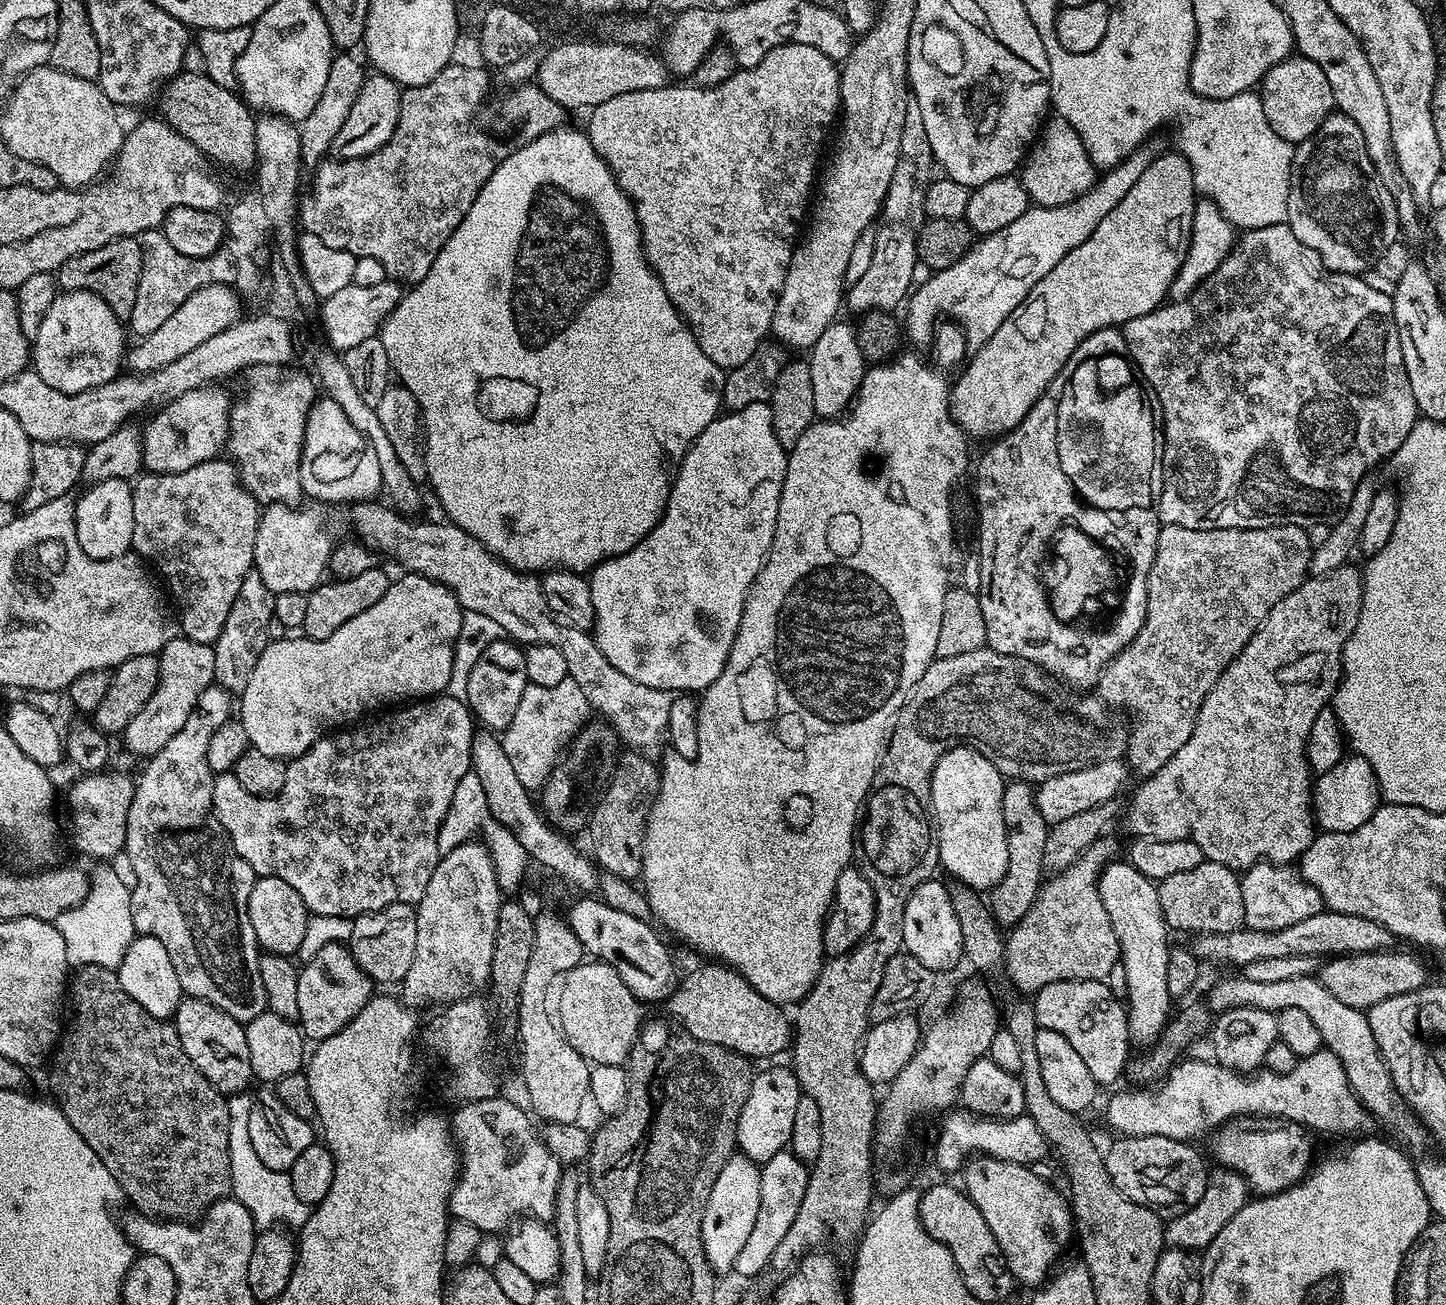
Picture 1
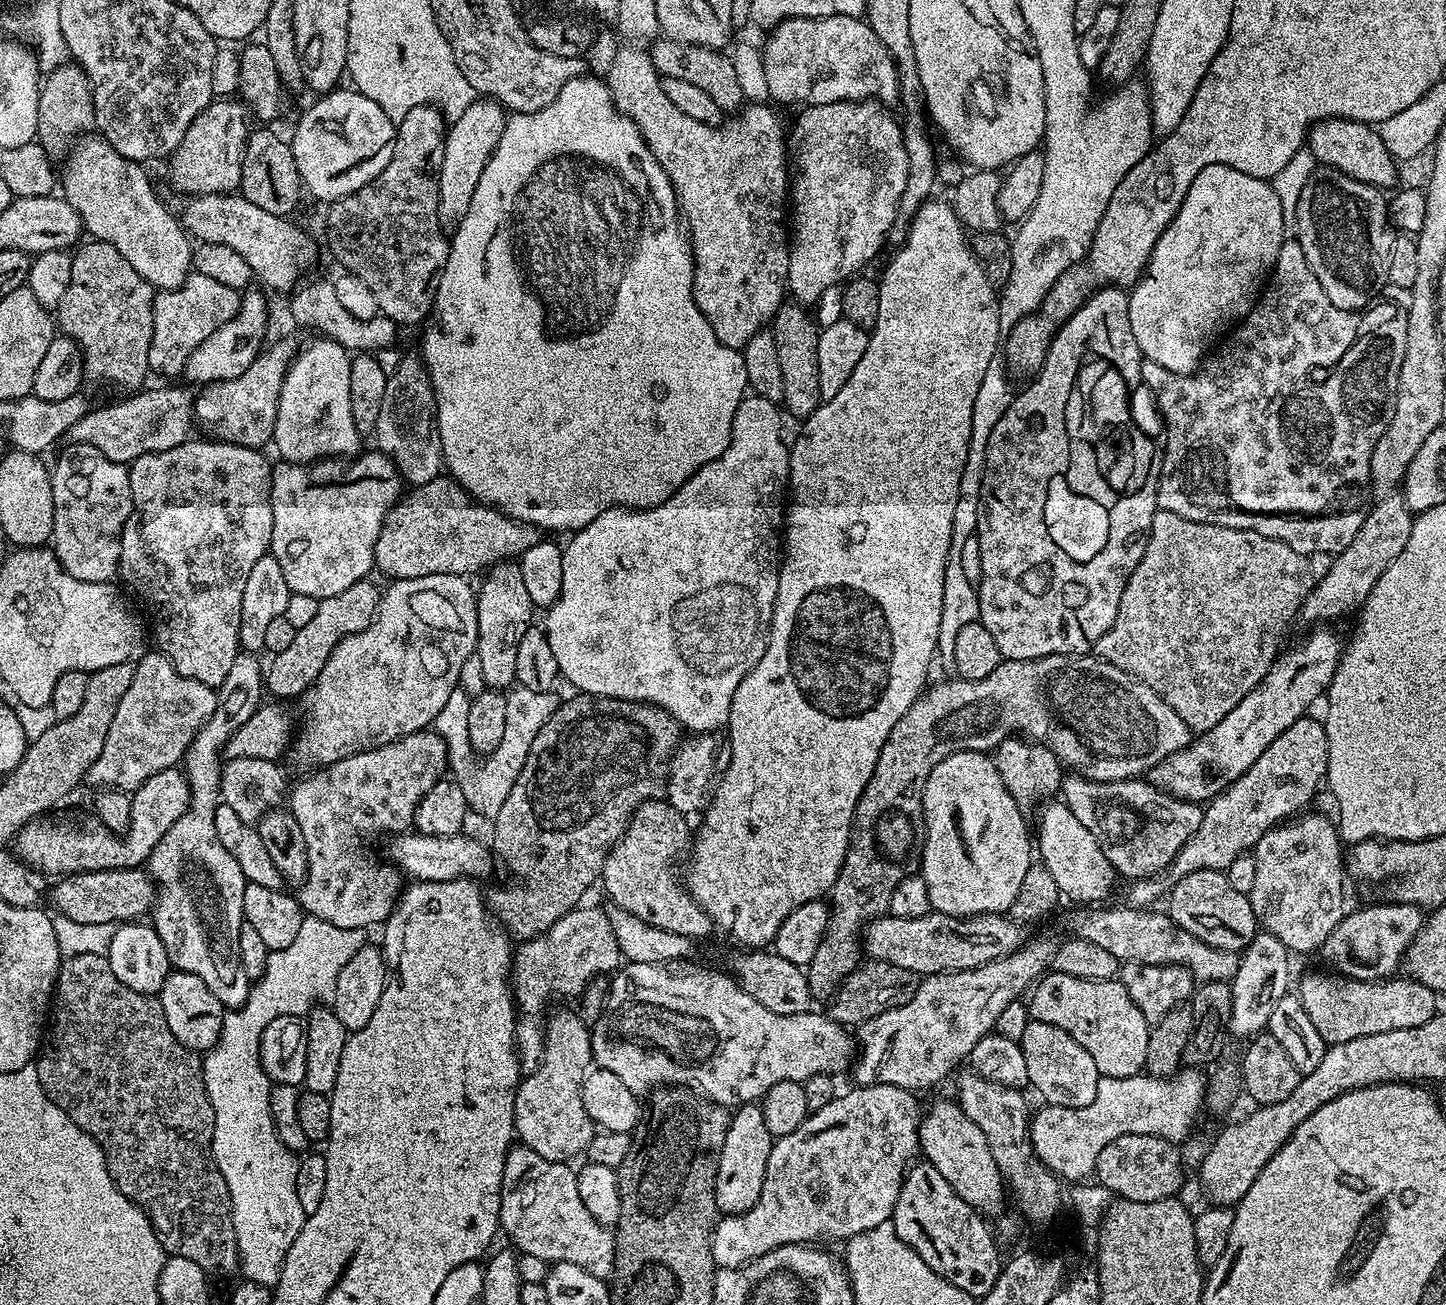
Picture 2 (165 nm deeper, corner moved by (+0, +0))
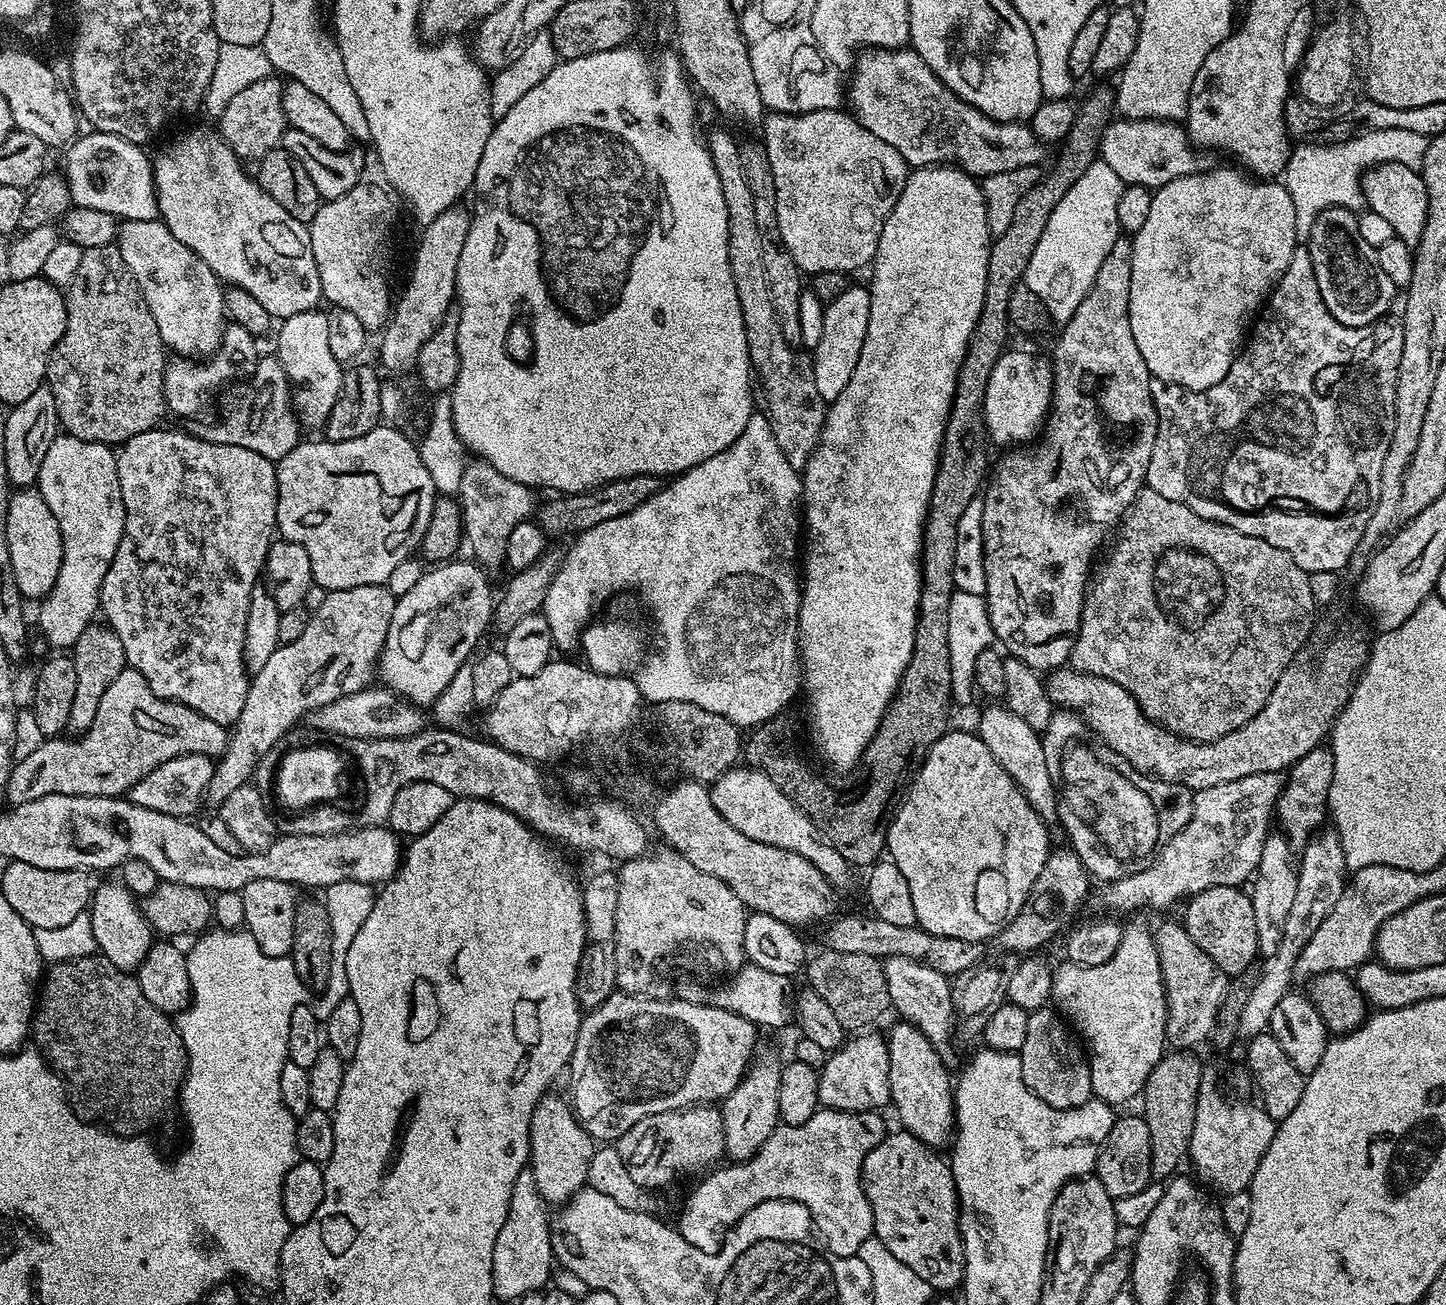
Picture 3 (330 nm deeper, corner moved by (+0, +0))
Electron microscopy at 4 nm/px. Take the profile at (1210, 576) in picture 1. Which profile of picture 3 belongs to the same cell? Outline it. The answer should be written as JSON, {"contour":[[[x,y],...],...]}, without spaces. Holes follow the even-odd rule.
{"contour":[[[1147,486],[1140,489],[1135,502],[1125,512],[1115,536],[1111,541],[1112,553],[1105,558],[1104,569],[1100,572],[1101,580],[1097,584],[1095,581],[1084,597],[1080,632],[1076,635],[1070,657],[1071,667],[1078,672],[1094,674],[1121,684],[1136,699],[1140,709],[1156,724],[1184,740],[1210,744],[1226,734],[1237,732],[1243,724],[1250,722],[1250,718],[1254,718],[1254,714],[1262,710],[1262,706],[1266,706],[1278,678],[1282,678],[1282,670],[1290,666],[1298,650],[1304,647],[1313,635],[1312,623],[1316,620],[1318,605],[1310,590],[1309,573],[1302,571],[1298,562],[1294,562],[1290,554],[1278,550],[1278,546],[1270,546],[1270,542],[1262,538],[1254,538],[1225,524],[1202,518],[1194,514],[1194,510],[1162,498],[1162,494]]]}

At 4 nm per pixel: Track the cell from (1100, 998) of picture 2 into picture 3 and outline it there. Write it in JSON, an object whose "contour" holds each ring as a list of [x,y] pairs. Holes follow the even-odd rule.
{"contour":[[[1124,924],[1120,934],[1120,945],[1114,950],[1114,958],[1102,966],[1082,966],[1071,962],[1056,964],[1052,973],[1052,998],[1056,1012],[1063,1017],[1073,1029],[1080,1031],[1082,1039],[1088,1043],[1090,1053],[1090,1082],[1092,1095],[1097,1100],[1119,1106],[1127,1100],[1141,1095],[1150,1070],[1158,1066],[1160,1059],[1166,1055],[1166,1014],[1168,1007],[1164,998],[1162,970],[1158,962],[1156,937],[1151,927],[1144,924]]]}

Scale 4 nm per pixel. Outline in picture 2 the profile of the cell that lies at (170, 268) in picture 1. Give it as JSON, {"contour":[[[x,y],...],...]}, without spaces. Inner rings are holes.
{"contour":[[[193,271],[182,282],[182,286],[160,290],[152,297],[152,313],[154,314],[154,334],[148,355],[148,367],[160,376],[179,377],[184,371],[186,360],[194,353],[196,346],[201,346],[214,331],[230,322],[239,312],[241,293],[230,286],[222,286],[222,282],[214,282],[214,278],[206,278]]]}

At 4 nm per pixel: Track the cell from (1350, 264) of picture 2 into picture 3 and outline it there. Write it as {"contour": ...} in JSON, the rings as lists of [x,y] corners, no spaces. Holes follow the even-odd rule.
{"contour":[[[1327,208],[1318,213],[1314,218],[1314,226],[1308,235],[1306,247],[1310,254],[1310,262],[1314,262],[1314,278],[1318,278],[1318,290],[1322,290],[1322,302],[1326,302],[1330,314],[1334,314],[1338,322],[1357,328],[1389,315],[1388,307],[1395,296],[1397,299],[1398,290],[1394,282],[1390,282],[1390,278],[1382,274],[1376,249],[1370,246],[1370,242],[1366,242],[1366,238],[1362,238],[1362,234],[1358,234],[1358,216],[1353,209]]]}

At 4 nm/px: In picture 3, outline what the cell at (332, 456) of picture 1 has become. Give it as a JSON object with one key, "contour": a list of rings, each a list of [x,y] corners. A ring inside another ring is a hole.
{"contour":[[[313,310],[283,317],[280,333],[276,336],[275,355],[280,357],[286,370],[289,382],[292,383],[292,407],[296,409],[296,419],[305,429],[323,429],[324,423],[330,418],[330,410],[334,410],[334,402],[338,402],[340,387],[344,384],[344,368],[338,358],[334,358],[330,350],[330,334],[328,333],[328,317],[323,311]]]}

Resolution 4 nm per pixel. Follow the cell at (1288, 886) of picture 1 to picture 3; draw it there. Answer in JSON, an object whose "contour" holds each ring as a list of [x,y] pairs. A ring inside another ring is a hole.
{"contour":[[[1321,746],[1310,750],[1301,760],[1287,769],[1284,789],[1276,799],[1275,815],[1288,837],[1289,845],[1303,846],[1325,827],[1330,812],[1330,797],[1334,782],[1334,754],[1331,747]]]}

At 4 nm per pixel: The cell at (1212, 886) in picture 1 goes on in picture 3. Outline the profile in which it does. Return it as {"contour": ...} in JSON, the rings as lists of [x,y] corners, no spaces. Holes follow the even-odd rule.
{"contour":[[[1214,886],[1210,890],[1202,890],[1198,895],[1191,897],[1187,901],[1188,909],[1184,912],[1182,923],[1190,938],[1210,954],[1210,958],[1224,971],[1228,977],[1236,978],[1252,964],[1252,959],[1257,959],[1260,947],[1258,946],[1258,934],[1254,930],[1254,906],[1252,905],[1251,895],[1239,887]]]}

